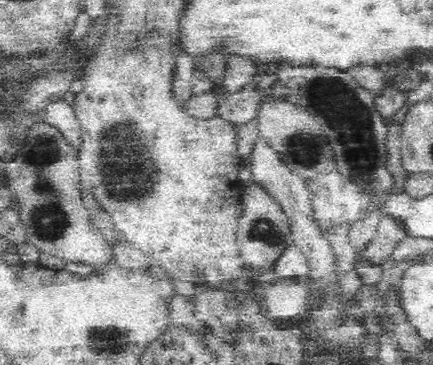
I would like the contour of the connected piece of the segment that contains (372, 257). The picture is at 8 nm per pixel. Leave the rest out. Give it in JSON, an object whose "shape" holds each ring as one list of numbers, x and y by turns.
{"shape":[[382,215,382,219,377,224,375,238,358,252,354,265,357,266,357,263,369,263,370,266,386,265,395,246,405,237,405,231,401,230,401,223,397,223,387,215]]}

